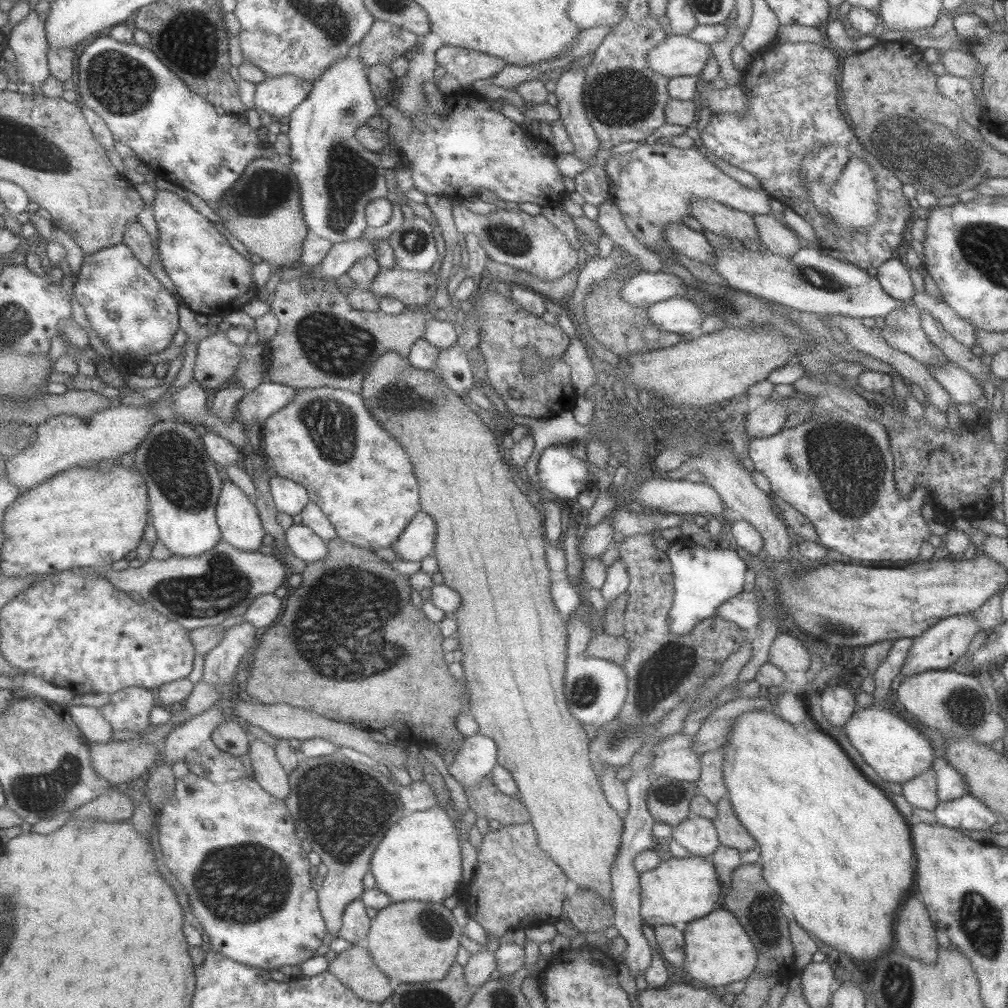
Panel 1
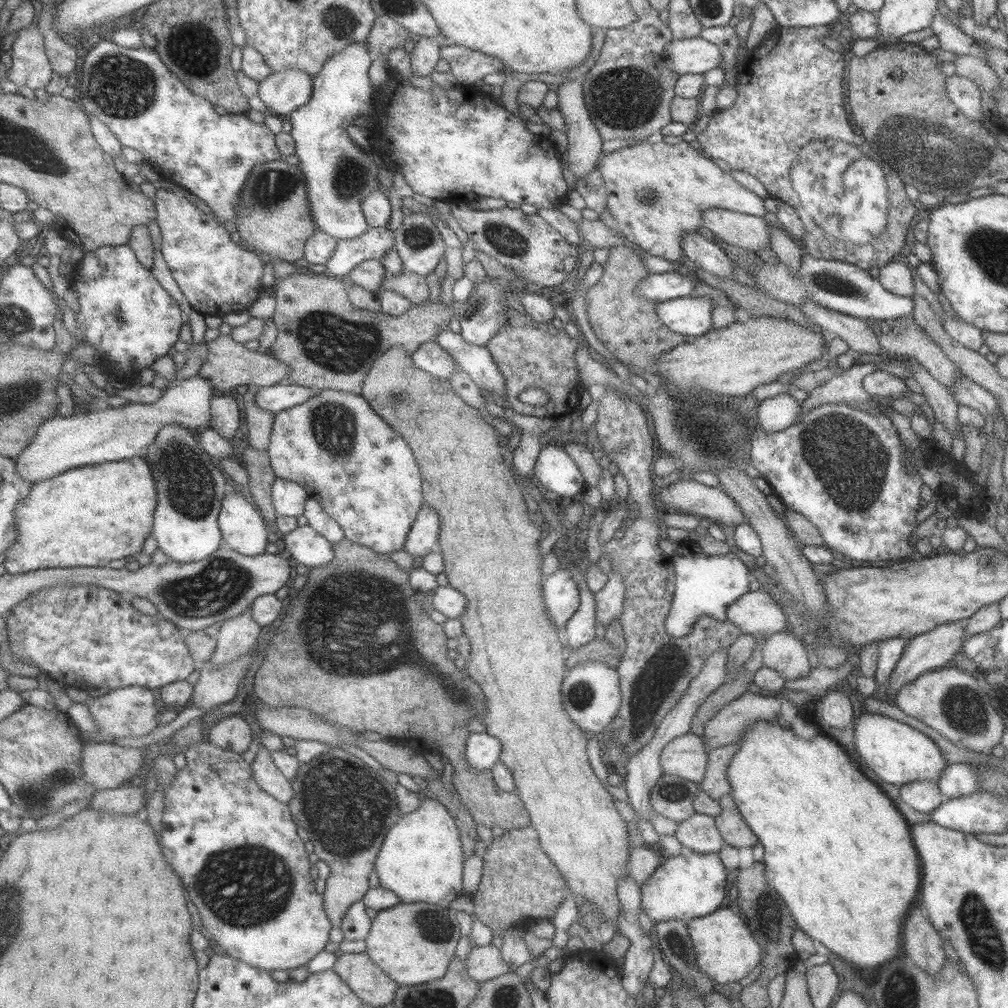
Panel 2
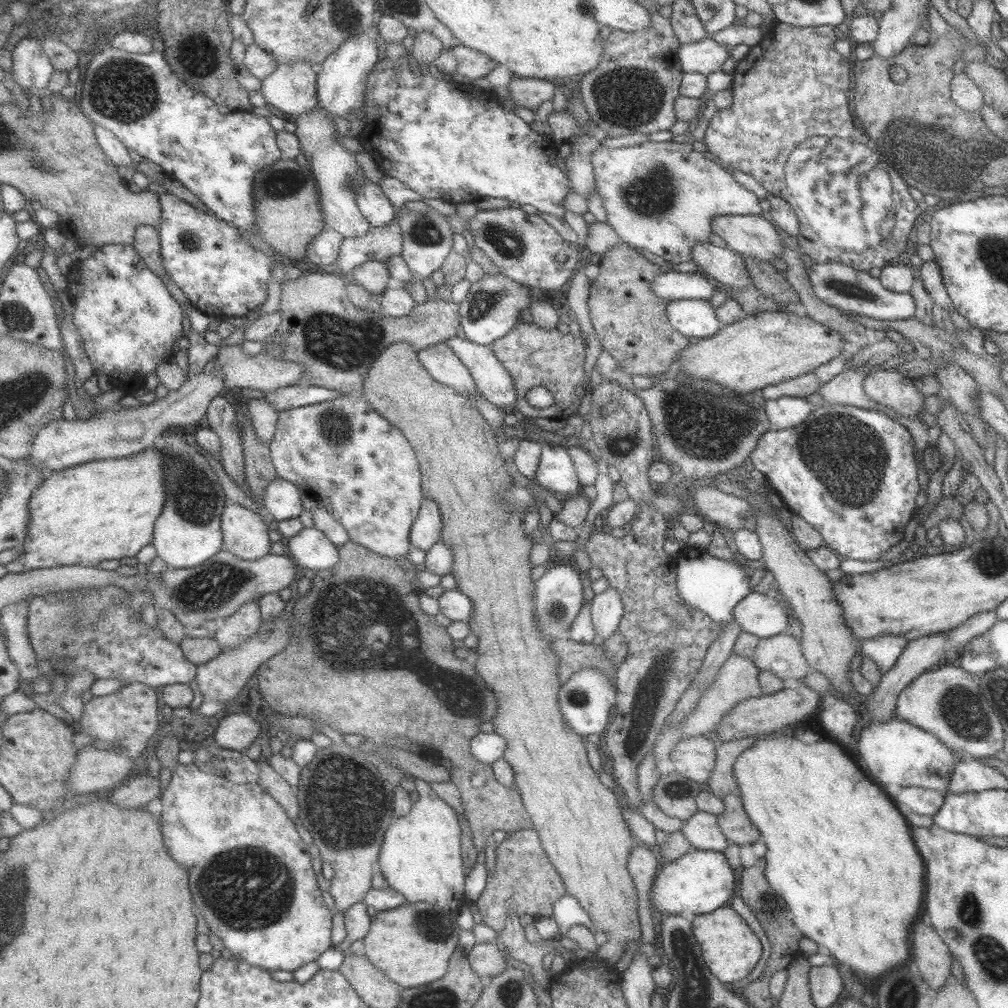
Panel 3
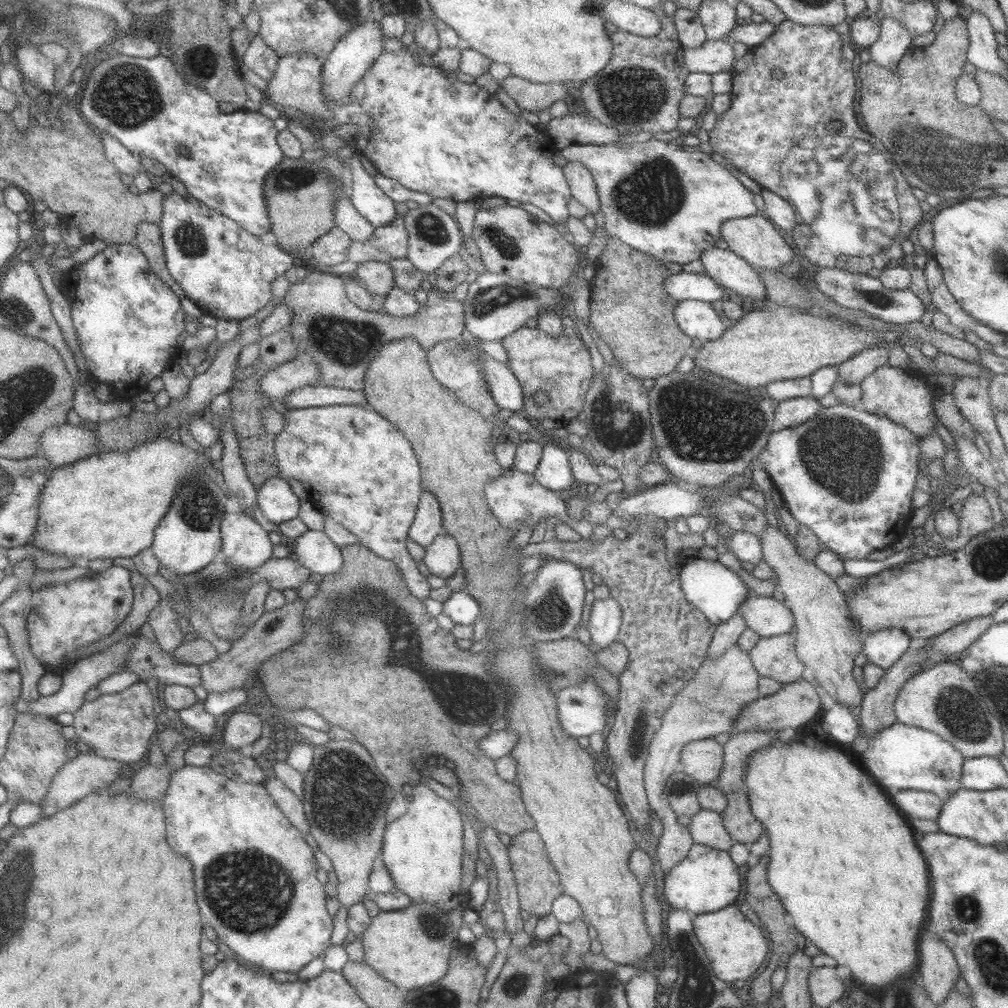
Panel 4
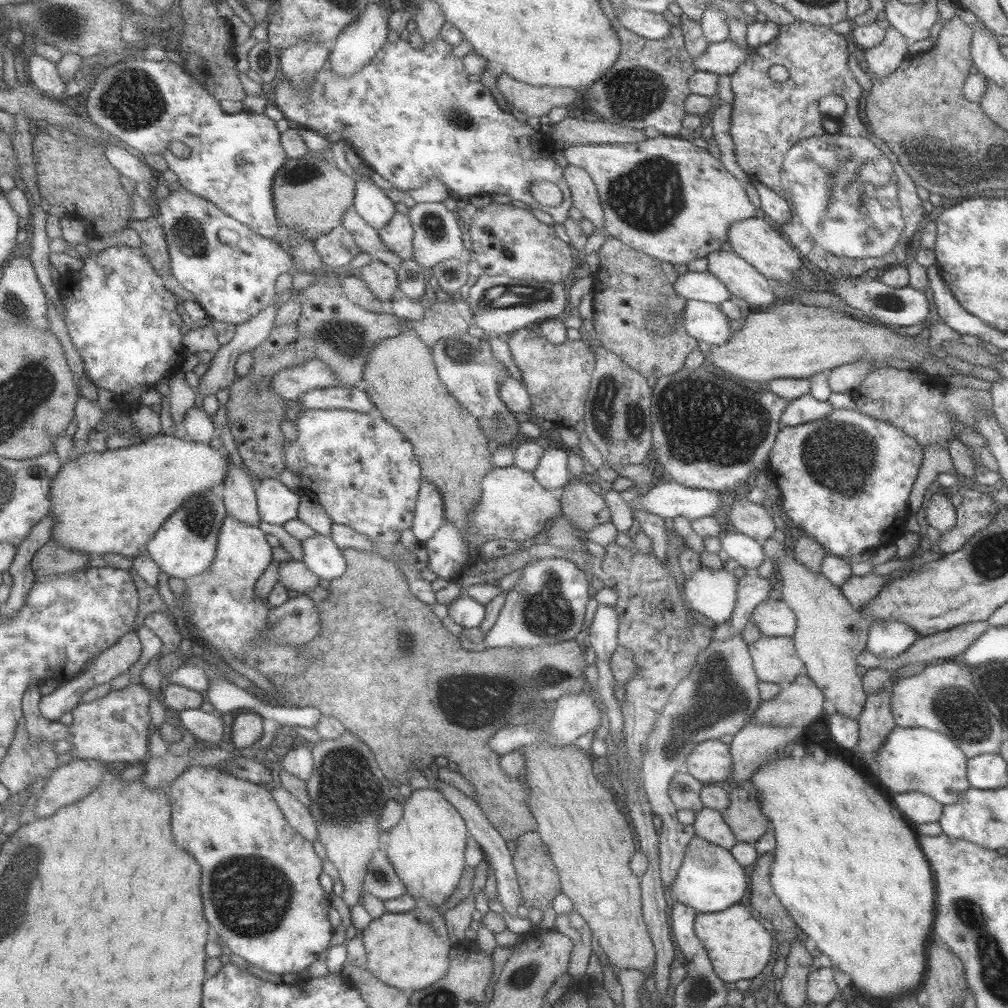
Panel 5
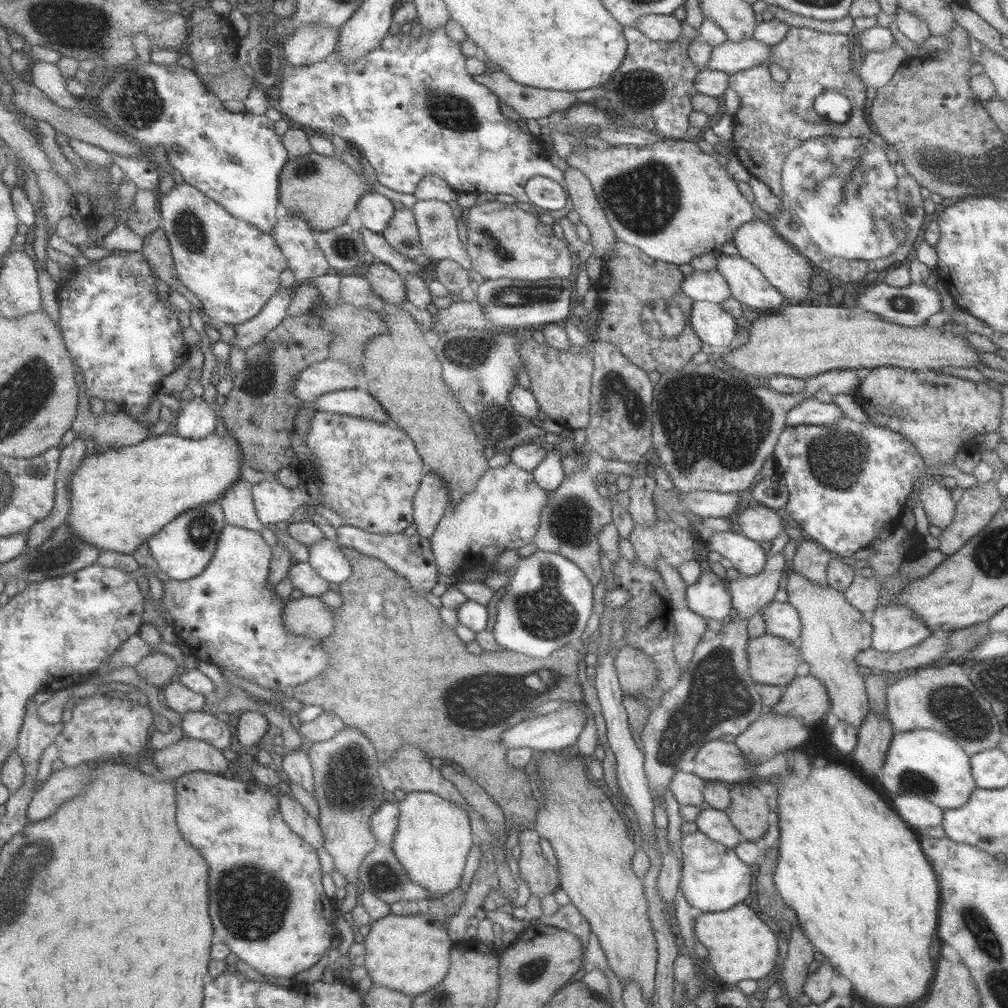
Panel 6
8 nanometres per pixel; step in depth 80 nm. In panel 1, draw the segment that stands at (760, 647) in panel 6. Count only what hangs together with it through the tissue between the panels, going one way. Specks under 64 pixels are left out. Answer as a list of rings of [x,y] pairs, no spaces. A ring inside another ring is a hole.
[[[780,633],[770,646],[769,661],[790,675],[797,670],[808,670],[810,656],[802,640]]]

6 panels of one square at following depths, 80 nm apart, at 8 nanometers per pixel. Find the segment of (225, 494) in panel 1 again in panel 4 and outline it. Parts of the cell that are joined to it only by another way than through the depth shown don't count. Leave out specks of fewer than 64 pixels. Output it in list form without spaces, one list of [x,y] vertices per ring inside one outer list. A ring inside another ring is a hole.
[[[244,511],[227,514],[223,521],[223,534],[223,552],[234,568],[254,572],[274,556],[270,532]]]

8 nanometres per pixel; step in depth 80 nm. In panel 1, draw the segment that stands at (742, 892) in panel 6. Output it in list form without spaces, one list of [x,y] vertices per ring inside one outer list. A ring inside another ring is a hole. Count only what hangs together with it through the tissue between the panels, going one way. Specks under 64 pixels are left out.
[[[689,854],[688,857],[672,857],[668,861],[661,861],[656,868],[640,873],[640,912],[644,924],[654,927],[666,924],[683,927],[719,908],[724,884],[719,880],[715,868],[712,858]]]

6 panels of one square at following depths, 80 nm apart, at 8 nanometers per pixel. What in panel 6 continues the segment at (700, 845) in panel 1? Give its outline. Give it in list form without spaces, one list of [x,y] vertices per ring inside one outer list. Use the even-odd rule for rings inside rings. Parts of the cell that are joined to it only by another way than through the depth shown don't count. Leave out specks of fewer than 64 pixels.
[[[712,807],[703,808],[694,824],[697,825],[697,830],[708,835],[710,840],[719,842],[728,848],[736,848],[738,843],[744,840],[725,811],[722,810],[716,810]]]

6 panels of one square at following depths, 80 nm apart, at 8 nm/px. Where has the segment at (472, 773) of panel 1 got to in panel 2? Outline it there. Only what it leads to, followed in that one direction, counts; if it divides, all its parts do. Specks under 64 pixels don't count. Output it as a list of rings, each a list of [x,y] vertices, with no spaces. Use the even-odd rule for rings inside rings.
[[[472,733],[468,737],[468,764],[473,770],[488,771],[501,758],[502,743],[488,733]]]

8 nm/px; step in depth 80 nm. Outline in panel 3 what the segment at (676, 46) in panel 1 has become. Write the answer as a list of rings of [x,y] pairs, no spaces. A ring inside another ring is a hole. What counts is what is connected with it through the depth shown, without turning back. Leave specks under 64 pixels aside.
[[[706,37],[692,44],[681,44],[675,60],[680,62],[685,74],[698,72],[707,76],[718,72],[727,61],[731,61],[731,52]]]

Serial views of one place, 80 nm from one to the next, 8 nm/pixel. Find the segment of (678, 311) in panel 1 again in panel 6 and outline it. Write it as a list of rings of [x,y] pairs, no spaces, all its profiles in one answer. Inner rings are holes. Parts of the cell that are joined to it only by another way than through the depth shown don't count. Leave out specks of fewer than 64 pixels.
[[[694,301],[689,322],[702,342],[717,352],[730,349],[737,340],[736,331],[740,320],[725,312],[721,304]]]

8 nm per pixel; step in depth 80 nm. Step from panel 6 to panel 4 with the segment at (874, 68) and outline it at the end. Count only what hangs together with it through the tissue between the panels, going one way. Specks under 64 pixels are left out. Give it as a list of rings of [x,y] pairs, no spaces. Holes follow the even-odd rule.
[[[885,17],[880,27],[880,37],[868,48],[870,61],[876,62],[878,66],[886,70],[893,71],[904,54],[913,47],[912,36],[904,28],[904,24],[900,24],[900,21],[894,18]]]

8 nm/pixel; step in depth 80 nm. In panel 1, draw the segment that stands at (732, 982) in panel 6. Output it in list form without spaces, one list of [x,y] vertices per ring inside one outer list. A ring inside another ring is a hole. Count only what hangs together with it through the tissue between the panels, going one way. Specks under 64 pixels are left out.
[[[719,906],[710,914],[687,923],[682,931],[685,955],[678,972],[687,981],[704,982],[708,987],[726,987],[732,982],[746,981],[756,968],[758,951],[744,927],[729,910]]]

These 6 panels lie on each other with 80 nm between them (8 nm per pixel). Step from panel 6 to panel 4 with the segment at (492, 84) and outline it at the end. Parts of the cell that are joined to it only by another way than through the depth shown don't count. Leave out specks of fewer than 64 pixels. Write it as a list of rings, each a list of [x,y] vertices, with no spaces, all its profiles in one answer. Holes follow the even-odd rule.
[[[511,75],[502,82],[502,88],[521,110],[530,110],[536,114],[541,110],[551,109],[557,101],[570,101],[570,93],[566,86],[554,82],[534,84]]]

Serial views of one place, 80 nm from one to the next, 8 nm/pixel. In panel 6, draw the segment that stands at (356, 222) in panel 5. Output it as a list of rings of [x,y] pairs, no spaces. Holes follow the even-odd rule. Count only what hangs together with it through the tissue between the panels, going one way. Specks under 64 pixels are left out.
[[[363,224],[362,231],[364,240],[368,245],[368,250],[375,261],[392,265],[398,272],[406,273],[424,273],[426,262],[404,256],[399,250],[396,250],[392,243],[381,232],[376,232]]]

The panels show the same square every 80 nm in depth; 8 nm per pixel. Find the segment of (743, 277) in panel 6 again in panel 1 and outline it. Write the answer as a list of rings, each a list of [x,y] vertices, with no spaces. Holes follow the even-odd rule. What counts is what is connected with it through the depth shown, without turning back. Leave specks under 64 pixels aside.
[[[670,223],[665,226],[663,237],[671,249],[711,266],[716,248],[708,243],[702,231],[696,231],[684,223]]]

